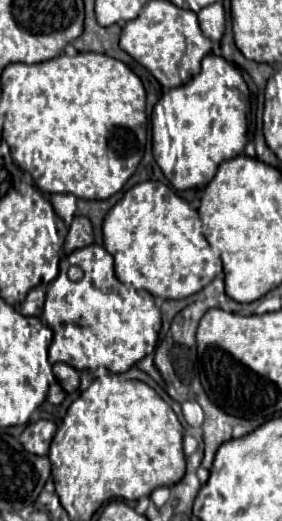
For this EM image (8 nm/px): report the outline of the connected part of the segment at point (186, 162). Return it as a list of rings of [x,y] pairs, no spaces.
[[[208,55],[202,71],[186,85],[168,91],[152,111],[152,153],[174,189],[208,185],[218,165],[236,157],[246,147],[246,97],[248,87],[240,71],[226,59]]]

